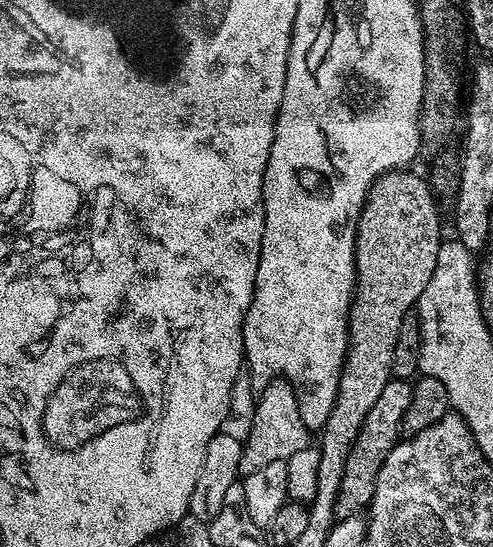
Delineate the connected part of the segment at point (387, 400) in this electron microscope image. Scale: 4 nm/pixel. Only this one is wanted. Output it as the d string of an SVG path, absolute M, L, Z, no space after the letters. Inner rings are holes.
M393 379L381 391L381 399L373 403L369 415L365 415L365 423L361 423L361 431L349 451L349 459L345 459L345 475L341 475L339 498L335 500L336 518L354 517L359 508L370 506L373 491L377 483L377 471L381 471L381 463L393 451L393 447L401 440L405 407L409 407L412 382L407 379Z

